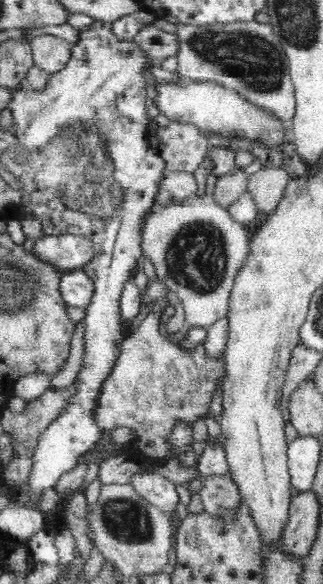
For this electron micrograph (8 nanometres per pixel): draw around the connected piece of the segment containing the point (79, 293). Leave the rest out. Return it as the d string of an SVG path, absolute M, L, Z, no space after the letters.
M83 270L65 271L60 281L62 296L72 308L86 310L92 304L95 289L94 280Z

